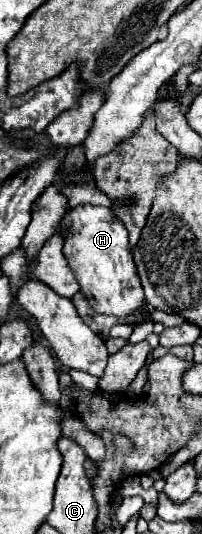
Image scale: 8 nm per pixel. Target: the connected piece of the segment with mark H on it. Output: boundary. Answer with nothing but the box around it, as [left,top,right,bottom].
[64,206,152,326]

